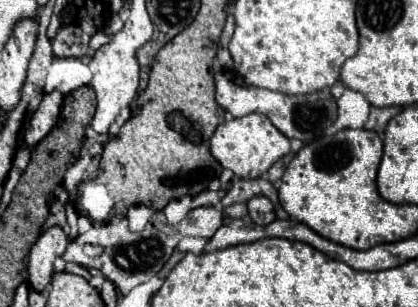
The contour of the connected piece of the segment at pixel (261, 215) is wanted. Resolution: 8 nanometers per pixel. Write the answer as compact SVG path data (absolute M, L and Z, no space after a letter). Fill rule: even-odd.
M254 196L254 200L248 202L248 216L258 226L266 226L266 224L276 220L274 206L272 206L272 202L266 196Z

